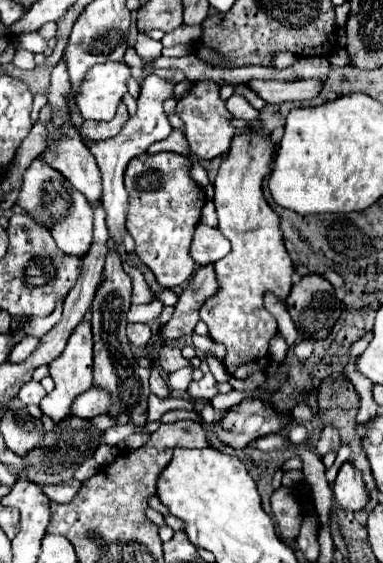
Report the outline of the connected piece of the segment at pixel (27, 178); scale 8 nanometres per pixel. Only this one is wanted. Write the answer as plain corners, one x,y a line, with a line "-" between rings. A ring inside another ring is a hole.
37,157
31,163
31,167
25,171
23,187
21,187
17,203
39,225
43,225
51,231
51,235
57,241
61,251
83,257
83,253
91,247
91,241
93,241
93,209
91,209
91,205
87,203
85,195
75,191
75,187
71,187
71,183
67,183
67,179
63,179
63,175
57,169
43,163
41,157

